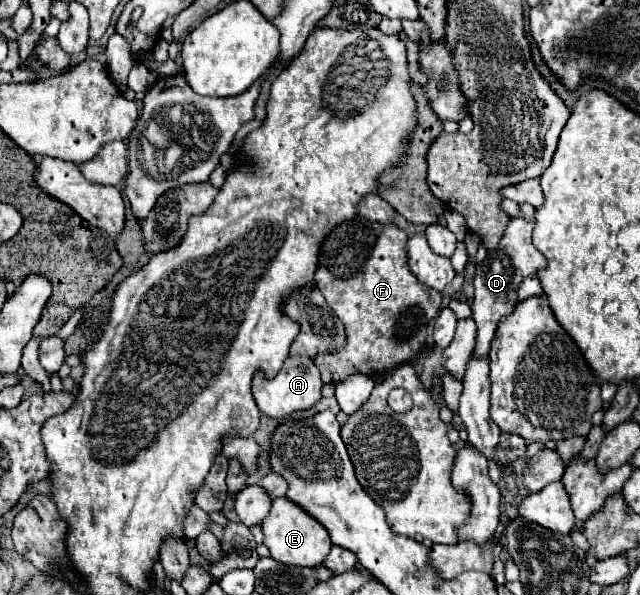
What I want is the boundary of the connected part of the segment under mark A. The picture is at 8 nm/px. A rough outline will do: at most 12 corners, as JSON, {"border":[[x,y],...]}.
{"border":[[290,356],[276,378],[256,376],[262,414],[282,420],[322,398],[320,370]]}

